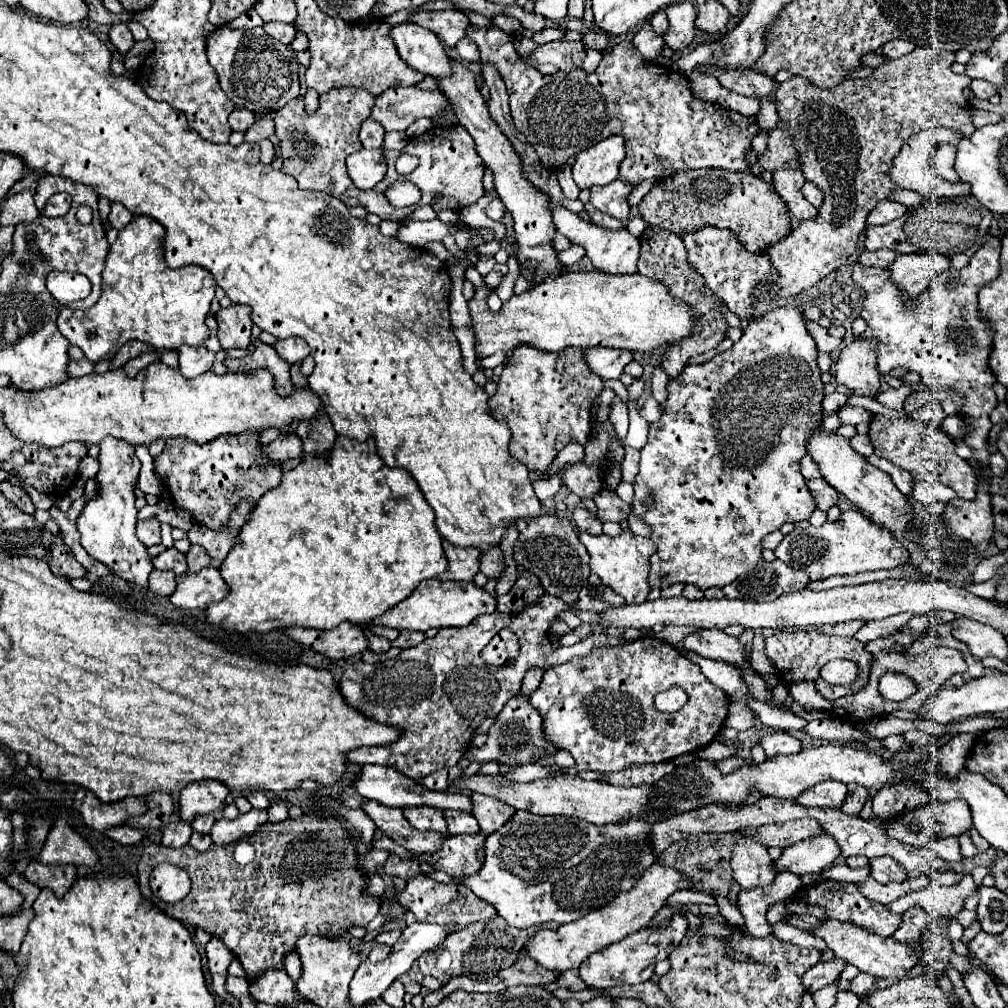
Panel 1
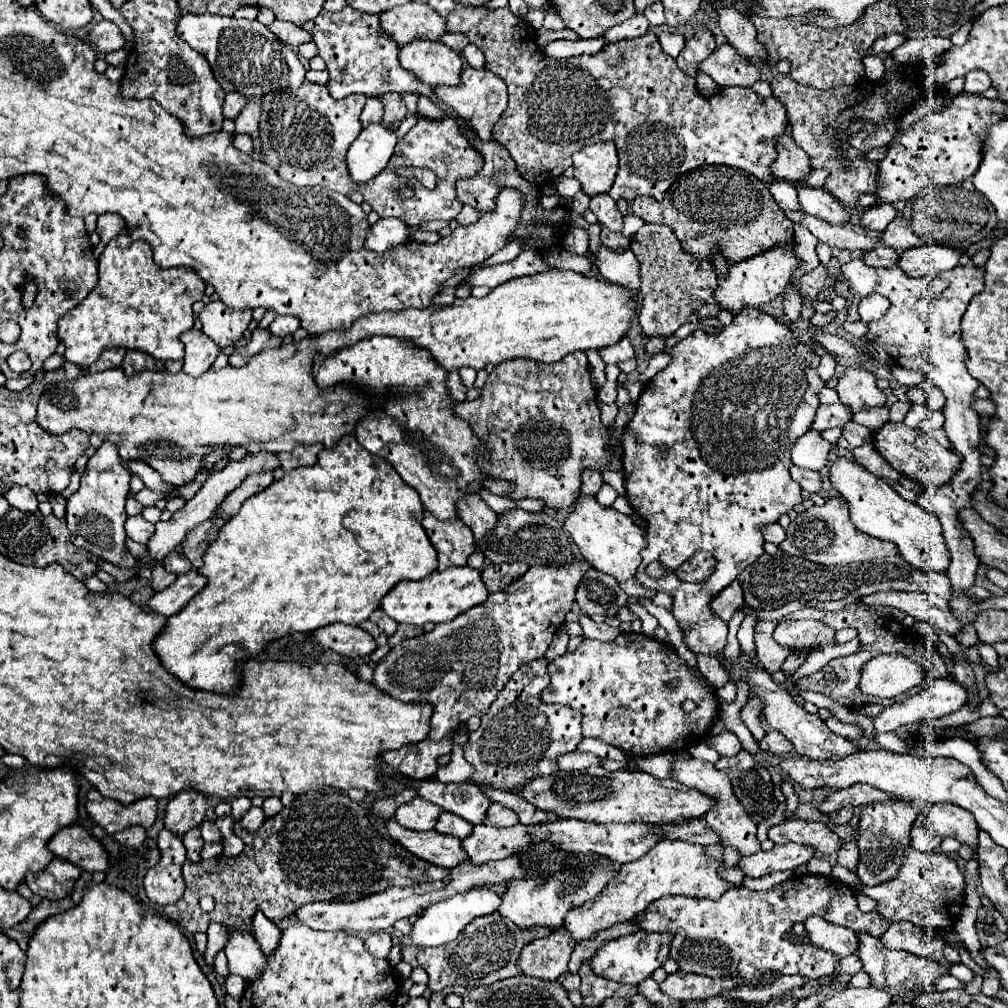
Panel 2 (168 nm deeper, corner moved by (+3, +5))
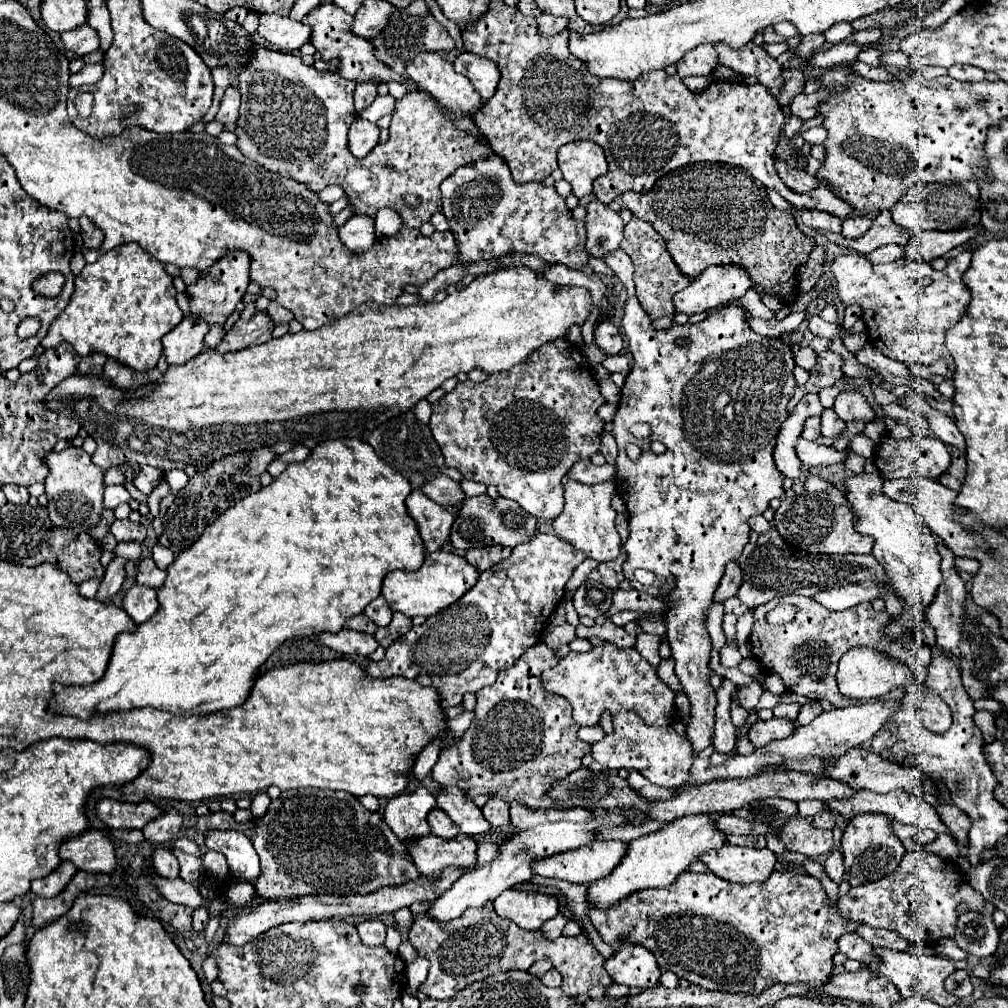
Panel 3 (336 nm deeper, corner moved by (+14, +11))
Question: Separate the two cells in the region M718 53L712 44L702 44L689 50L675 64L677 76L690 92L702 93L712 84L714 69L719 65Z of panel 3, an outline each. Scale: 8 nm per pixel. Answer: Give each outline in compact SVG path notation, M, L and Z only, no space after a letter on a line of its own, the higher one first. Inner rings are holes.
M702 44L689 50L675 64L677 76L684 79L690 76L708 76L719 65L718 53L712 44Z
M690 76L682 79L686 88L689 88L690 92L702 93L710 84L712 84L713 76Z

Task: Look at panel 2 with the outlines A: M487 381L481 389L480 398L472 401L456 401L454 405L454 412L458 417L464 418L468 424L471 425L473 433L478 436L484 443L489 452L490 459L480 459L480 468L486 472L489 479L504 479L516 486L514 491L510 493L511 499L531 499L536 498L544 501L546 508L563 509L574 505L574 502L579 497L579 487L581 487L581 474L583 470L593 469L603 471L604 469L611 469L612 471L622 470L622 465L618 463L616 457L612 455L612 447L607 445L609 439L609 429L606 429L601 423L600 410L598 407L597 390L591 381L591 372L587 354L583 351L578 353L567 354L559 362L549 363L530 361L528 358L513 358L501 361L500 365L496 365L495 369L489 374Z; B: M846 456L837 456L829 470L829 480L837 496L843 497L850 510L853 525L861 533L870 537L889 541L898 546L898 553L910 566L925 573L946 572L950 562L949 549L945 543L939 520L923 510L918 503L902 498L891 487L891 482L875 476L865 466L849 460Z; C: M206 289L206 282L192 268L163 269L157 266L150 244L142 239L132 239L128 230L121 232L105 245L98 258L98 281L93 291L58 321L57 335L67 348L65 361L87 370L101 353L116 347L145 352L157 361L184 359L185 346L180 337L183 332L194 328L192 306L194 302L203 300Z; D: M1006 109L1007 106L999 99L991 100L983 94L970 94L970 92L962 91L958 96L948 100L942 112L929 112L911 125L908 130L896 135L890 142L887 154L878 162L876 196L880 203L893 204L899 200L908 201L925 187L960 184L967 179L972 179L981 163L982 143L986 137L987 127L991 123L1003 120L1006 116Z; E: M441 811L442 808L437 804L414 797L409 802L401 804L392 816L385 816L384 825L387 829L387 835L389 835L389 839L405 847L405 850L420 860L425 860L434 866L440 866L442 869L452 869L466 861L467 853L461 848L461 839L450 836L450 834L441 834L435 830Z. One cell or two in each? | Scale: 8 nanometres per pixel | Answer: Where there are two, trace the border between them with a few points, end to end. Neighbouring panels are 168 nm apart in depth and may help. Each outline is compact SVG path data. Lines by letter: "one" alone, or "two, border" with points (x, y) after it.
A: one
B: one
C: one
D: one
E: two, border (392, 816), (410, 829), (434, 829)

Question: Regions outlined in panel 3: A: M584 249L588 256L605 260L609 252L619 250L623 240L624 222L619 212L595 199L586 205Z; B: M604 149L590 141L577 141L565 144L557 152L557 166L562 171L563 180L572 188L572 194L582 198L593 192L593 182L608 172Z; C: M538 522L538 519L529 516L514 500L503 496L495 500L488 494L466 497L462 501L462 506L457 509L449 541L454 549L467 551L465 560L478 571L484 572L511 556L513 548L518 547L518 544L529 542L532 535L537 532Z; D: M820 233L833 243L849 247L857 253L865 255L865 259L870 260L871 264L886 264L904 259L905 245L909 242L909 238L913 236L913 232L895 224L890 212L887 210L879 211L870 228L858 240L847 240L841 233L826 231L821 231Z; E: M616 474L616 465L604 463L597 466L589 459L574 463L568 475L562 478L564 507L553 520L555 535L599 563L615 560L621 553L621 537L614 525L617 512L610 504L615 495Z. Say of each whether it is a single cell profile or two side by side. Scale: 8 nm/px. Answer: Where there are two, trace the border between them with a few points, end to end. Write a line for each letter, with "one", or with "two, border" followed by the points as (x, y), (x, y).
A: one
B: one
C: two, border (512, 549), (509, 546), (491, 544), (471, 547), (467, 551)
D: two, border (904, 246), (899, 243), (891, 243), (878, 246), (864, 254)
E: two, border (566, 475), (586, 484), (596, 484), (607, 480), (613, 481)

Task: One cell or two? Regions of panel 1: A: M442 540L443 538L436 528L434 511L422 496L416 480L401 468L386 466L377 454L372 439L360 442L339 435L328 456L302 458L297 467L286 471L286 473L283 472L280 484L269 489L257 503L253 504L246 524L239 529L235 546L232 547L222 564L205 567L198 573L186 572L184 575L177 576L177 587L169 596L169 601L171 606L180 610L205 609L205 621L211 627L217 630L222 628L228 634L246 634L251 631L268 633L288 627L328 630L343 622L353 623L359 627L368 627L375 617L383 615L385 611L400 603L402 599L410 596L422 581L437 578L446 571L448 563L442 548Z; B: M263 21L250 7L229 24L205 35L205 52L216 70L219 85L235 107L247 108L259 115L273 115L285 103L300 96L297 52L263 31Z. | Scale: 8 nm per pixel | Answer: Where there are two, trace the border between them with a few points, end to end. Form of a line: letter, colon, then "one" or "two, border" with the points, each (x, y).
A: two, border (217, 566), (217, 570), (228, 587), (228, 591), (219, 600), (210, 602), (204, 608)
B: two, border (226, 24), (231, 28), (239, 28), (241, 30), (256, 26), (262, 27)

